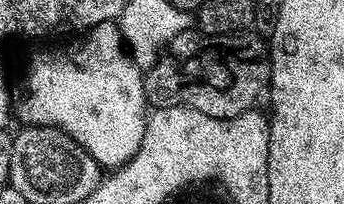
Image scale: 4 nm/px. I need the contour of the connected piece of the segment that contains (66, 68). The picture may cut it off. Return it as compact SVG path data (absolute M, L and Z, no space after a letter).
M117 20L96 23L96 27L85 30L77 39L67 41L70 41L67 45L38 49L31 55L26 65L26 86L22 89L22 98L16 101L17 120L19 117L26 127L49 125L51 129L67 133L103 170L113 171L130 161L144 137L148 116L144 75L130 58Z

